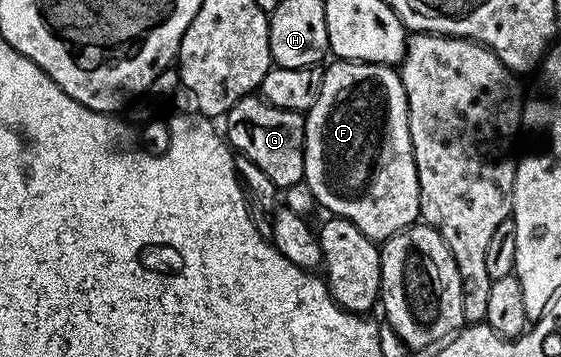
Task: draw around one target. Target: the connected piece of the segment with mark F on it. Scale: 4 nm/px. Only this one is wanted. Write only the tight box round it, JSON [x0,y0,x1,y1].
[305,60,421,242]

